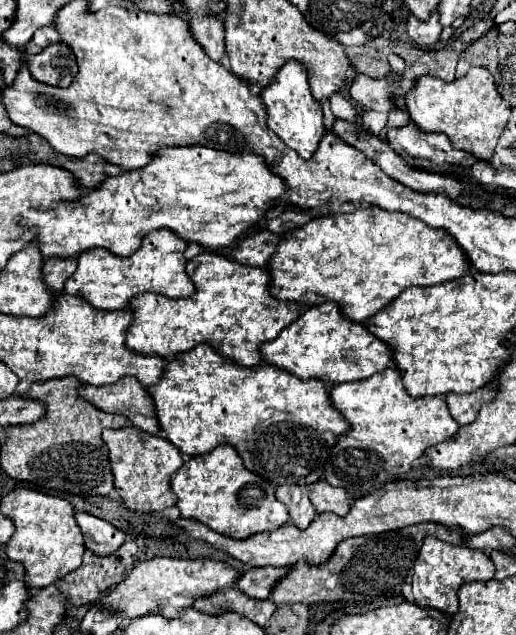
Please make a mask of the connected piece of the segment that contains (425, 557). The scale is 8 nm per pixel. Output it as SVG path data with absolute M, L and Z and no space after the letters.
M427 537L423 541L423 547L415 559L415 573L413 573L413 597L415 605L419 607L431 607L445 615L457 613L457 591L463 583L471 581L489 581L495 575L493 561L477 549L471 549L467 545L455 547L451 543L439 541L437 537Z

